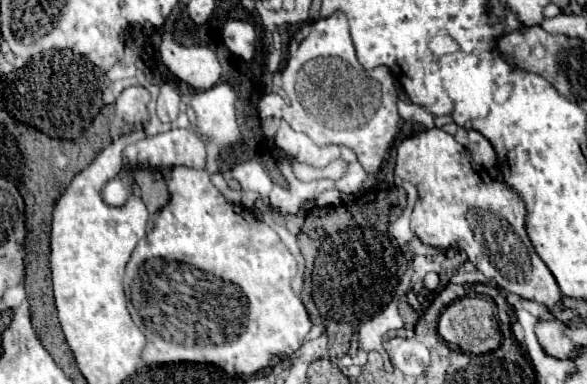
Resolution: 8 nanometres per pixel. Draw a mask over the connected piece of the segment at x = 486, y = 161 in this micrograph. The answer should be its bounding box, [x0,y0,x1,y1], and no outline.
[469,129,497,167]

